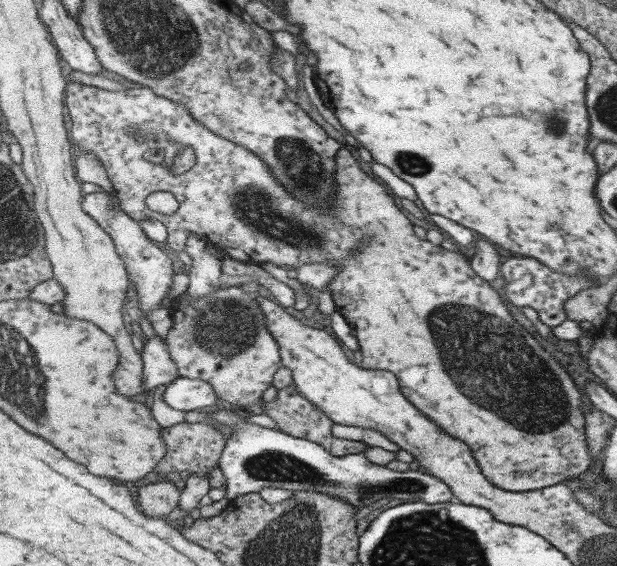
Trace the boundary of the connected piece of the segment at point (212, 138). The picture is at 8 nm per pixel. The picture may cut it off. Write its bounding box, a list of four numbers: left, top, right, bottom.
[68,83,592,492]

